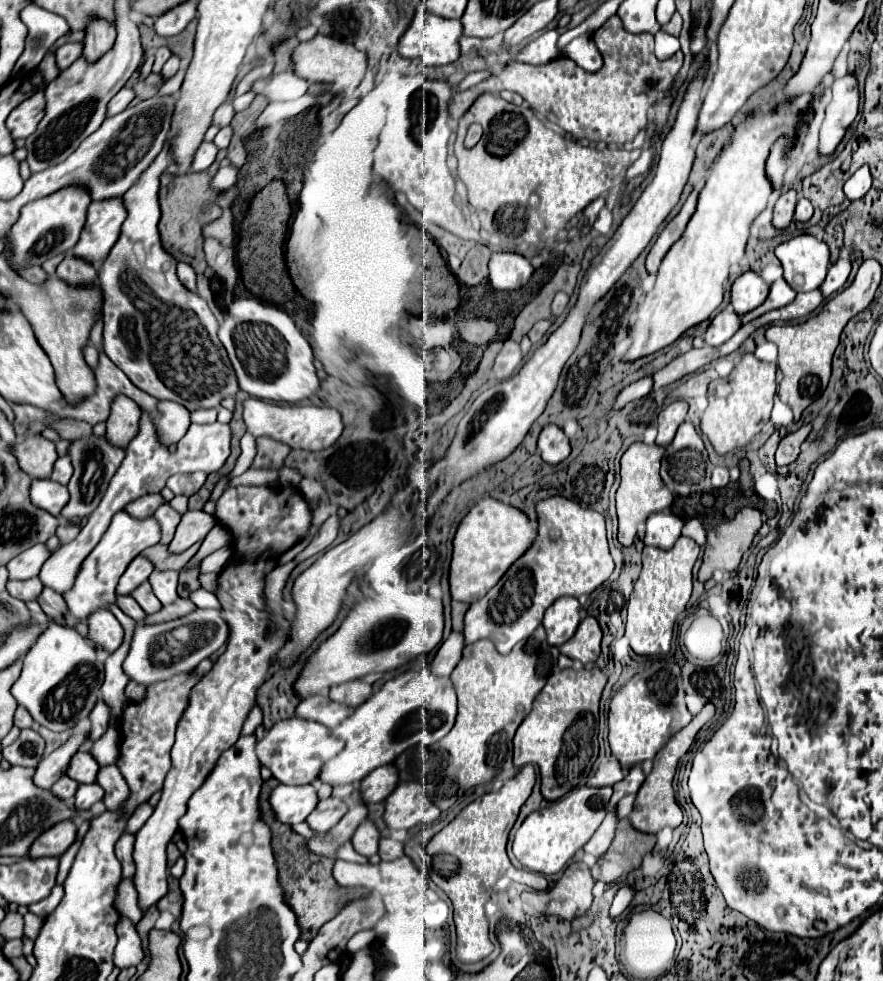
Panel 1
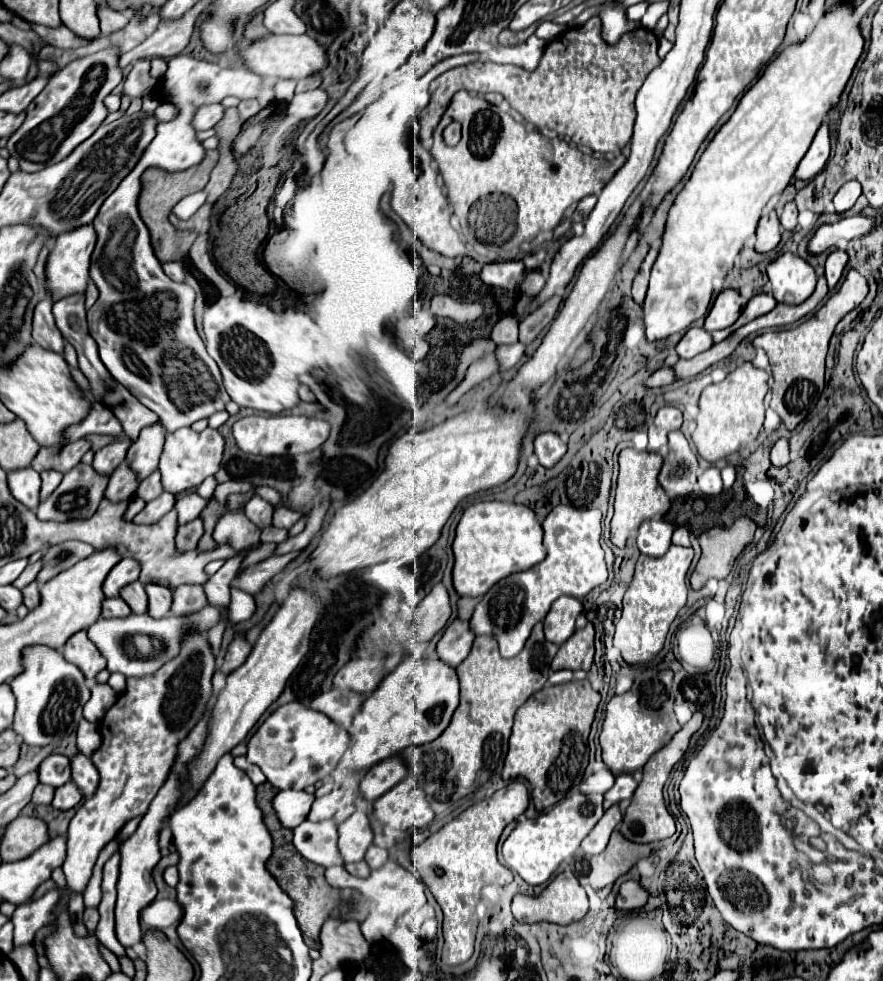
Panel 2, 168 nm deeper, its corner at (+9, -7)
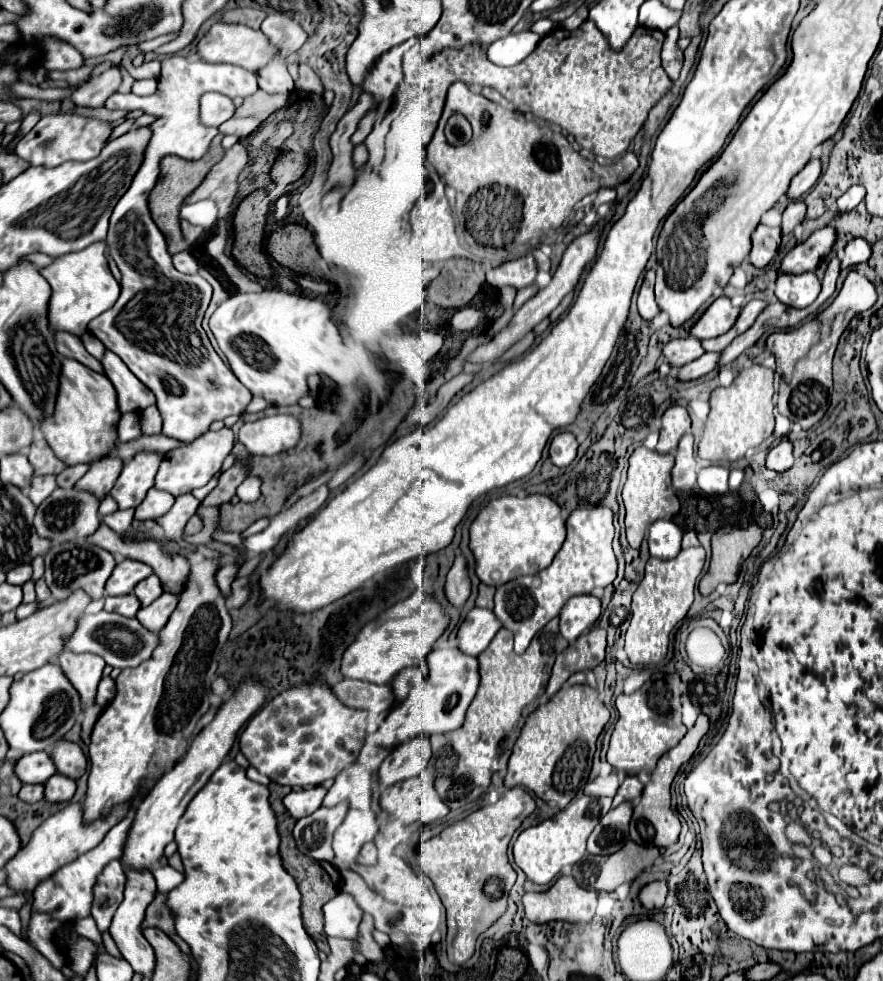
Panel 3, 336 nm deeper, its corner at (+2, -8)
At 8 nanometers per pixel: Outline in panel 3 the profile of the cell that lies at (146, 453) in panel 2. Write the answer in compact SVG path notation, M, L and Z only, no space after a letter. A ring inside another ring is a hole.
M139 452L123 466L113 490L109 492L117 500L119 510L137 508L145 500L147 490L153 486L159 462L161 456L157 452Z

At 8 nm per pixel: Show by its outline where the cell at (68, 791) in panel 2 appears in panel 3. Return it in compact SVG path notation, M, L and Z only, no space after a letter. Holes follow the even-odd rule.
M53 774L45 784L45 800L49 802L65 802L71 800L71 796L75 794L75 780L69 780L67 776L61 774Z

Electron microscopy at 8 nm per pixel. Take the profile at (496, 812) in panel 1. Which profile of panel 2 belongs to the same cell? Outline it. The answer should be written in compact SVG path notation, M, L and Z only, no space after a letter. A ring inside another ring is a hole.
M512 781L498 789L490 799L478 801L476 805L462 811L454 821L444 825L440 831L430 835L424 843L412 849L412 861L444 911L444 965L466 963L474 953L476 937L476 905L480 901L480 889L484 885L496 885L510 881L510 871L496 859L496 843L508 823L522 815L528 807L528 789L522 781Z

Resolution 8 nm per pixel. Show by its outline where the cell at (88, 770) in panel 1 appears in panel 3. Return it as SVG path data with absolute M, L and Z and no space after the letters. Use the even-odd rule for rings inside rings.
M47 752L25 754L15 764L15 776L23 784L43 784L53 774L55 774L55 766Z

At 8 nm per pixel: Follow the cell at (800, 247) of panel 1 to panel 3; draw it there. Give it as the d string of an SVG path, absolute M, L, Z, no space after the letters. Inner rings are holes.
M813 272L777 276L775 296L785 306L805 308L805 306L815 302L819 292L821 292L821 282L819 282L819 278Z

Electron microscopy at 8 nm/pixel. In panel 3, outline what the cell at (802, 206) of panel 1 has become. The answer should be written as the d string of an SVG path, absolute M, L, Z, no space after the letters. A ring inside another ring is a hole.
M795 200L795 202L789 202L787 210L783 212L783 234L789 234L793 232L793 228L797 224L801 224L805 220L805 204L801 200Z

